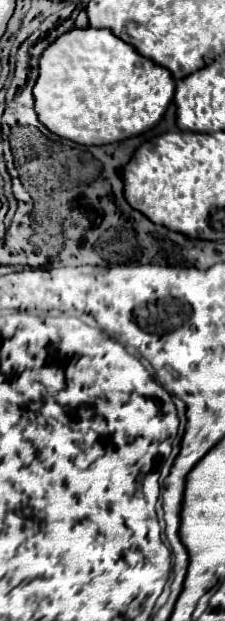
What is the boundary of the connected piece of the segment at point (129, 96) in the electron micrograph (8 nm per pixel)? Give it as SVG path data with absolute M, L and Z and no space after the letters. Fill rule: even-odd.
M92 27L72 29L48 45L40 57L40 77L34 85L36 115L58 137L80 145L108 145L150 131L172 101L174 87L174 79L164 67L144 59L128 43L114 37L112 31Z

